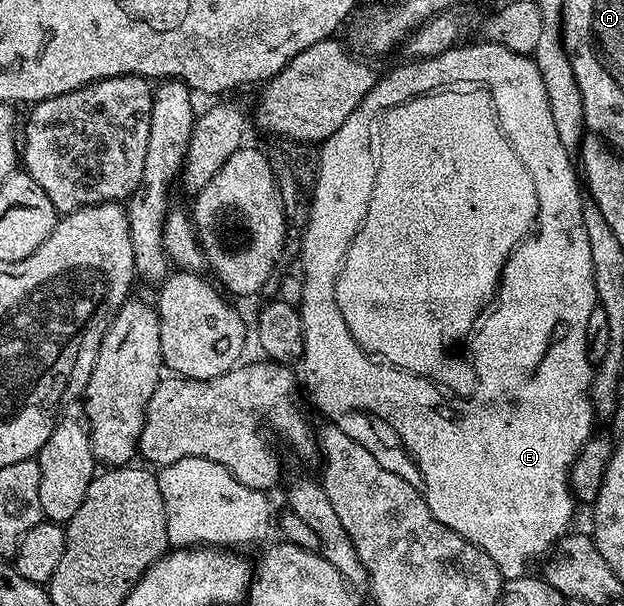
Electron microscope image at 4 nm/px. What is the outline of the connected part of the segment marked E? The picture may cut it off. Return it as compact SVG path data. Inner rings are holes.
M463 43L461 46L450 48L439 56L430 56L426 60L410 58L405 62L398 62L393 65L394 69L398 72L398 76L400 74L402 76L404 74L406 76L408 74L414 76L416 78L416 86L414 88L416 90L425 90L426 93L439 91L436 82L442 76L474 76L474 86L481 86L485 91L490 93L490 103L494 106L494 115L498 118L498 124L508 138L512 150L516 150L520 162L524 162L528 174L532 174L532 186L536 186L536 198L538 199L539 208L536 231L533 233L532 238L519 244L511 252L510 257L506 259L506 264L502 268L502 278L498 282L498 291L489 305L488 311L481 317L480 323L472 332L472 341L474 340L472 363L477 373L477 392L469 398L453 400L448 398L447 393L443 389L432 386L430 381L425 380L422 376L413 376L411 372L404 372L397 366L391 366L385 362L379 362L377 359L371 358L356 342L356 338L352 338L352 334L348 330L348 326L336 306L332 268L330 272L330 260L341 262L345 258L347 250L350 249L350 243L356 238L356 234L368 214L368 202L372 198L372 190L376 182L376 162L350 162L350 132L352 132L350 126L344 126L344 128L336 130L336 134L332 134L329 138L322 141L318 153L316 186L314 187L313 196L308 201L310 215L306 217L306 229L302 235L302 250L300 253L300 267L302 270L302 302L300 311L302 314L302 325L304 326L304 354L300 361L300 368L306 371L306 384L304 380L305 391L306 388L310 391L310 396L314 399L315 406L326 415L325 419L329 423L336 425L340 430L344 430L344 434L348 434L348 438L360 442L360 446L364 446L364 450L368 450L368 454L372 454L372 458L376 458L376 462L380 462L380 466L384 466L384 470L392 470L392 474L400 474L400 478L404 478L404 482L411 484L424 498L424 502L428 502L428 510L432 510L432 514L437 520L444 522L444 526L456 530L456 534L460 534L468 542L472 542L472 546L476 546L481 552L488 554L488 558L492 558L492 562L498 568L498 573L501 574L503 581L508 581L517 576L527 575L529 568L526 567L533 560L540 559L539 561L541 561L551 551L549 548L553 544L555 547L561 541L562 537L571 531L570 523L574 520L576 501L574 495L570 493L570 467L576 458L576 454L580 454L580 450L586 445L587 440L590 439L592 433L595 431L594 424L596 425L594 407L592 406L592 398L590 397L590 387L592 386L595 365L592 363L592 360L590 364L592 356L588 351L586 331L588 330L588 314L592 314L592 310L598 304L598 295L596 294L594 267L592 266L592 249L588 247L588 230L584 230L584 210L582 209L584 188L580 183L580 176L576 171L576 164L572 159L572 153L564 150L559 136L556 135L556 125L552 123L552 106L548 106L548 93L544 90L544 78L536 66L536 62L530 56L513 52L499 44L481 43ZM430 68L436 72L436 74L432 74L432 78L428 78L428 70Z

